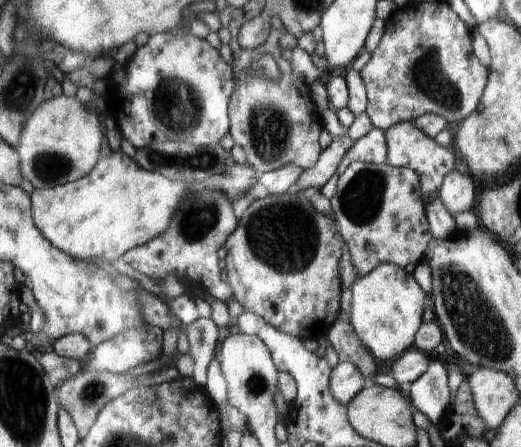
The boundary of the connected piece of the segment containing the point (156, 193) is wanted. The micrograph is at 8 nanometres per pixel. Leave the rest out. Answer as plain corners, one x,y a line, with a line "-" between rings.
112,151
109,156
101,157
87,176
75,182
53,188
35,188
30,202
34,224
55,248
76,259
92,261
92,258
102,258
114,264
124,252
163,234
173,212
179,210
185,196
193,190
219,190
232,204
237,197
243,198
244,193
257,182
257,170
249,162
226,166
223,172
205,182
181,182
145,170
135,158
128,157
123,151

